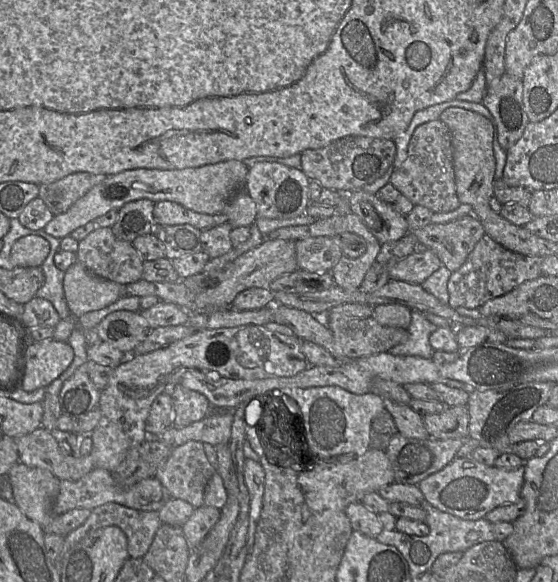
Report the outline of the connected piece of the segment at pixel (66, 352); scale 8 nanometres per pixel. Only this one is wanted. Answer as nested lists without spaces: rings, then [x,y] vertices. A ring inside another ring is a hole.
[[[55,339],[35,341],[27,351],[22,389],[32,392],[46,388],[70,366],[73,358],[73,348],[67,342]]]

